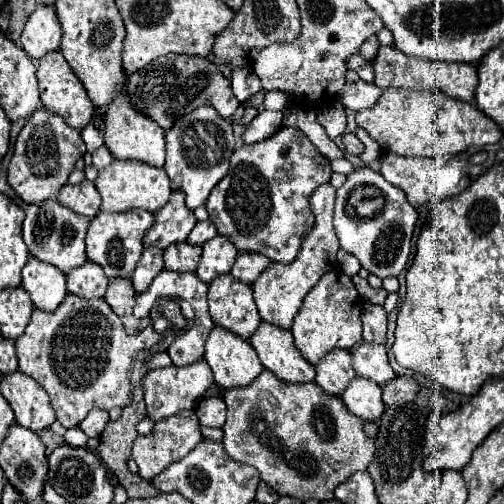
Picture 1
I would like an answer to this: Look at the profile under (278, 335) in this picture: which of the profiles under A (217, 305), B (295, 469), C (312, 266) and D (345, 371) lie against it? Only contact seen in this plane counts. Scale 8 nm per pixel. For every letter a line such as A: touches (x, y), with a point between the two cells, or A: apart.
A: touches (256, 329)
B: touches (284, 380)
C: touches (275, 325)
D: touches (315, 372)

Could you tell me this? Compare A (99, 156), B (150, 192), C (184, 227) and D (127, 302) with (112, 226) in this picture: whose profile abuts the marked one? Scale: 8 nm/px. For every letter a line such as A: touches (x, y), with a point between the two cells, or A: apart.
A: apart
B: touches (127, 210)
C: touches (148, 229)
D: touches (120, 277)

